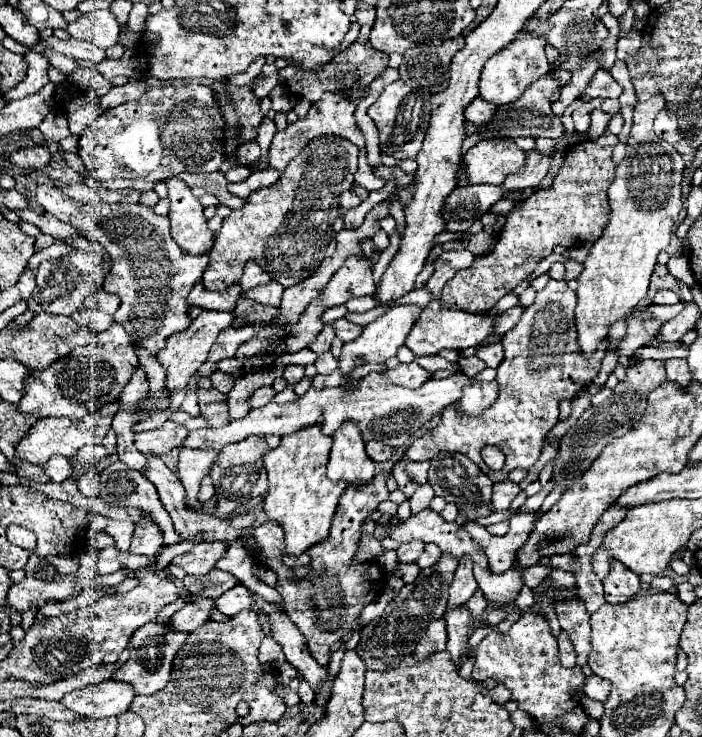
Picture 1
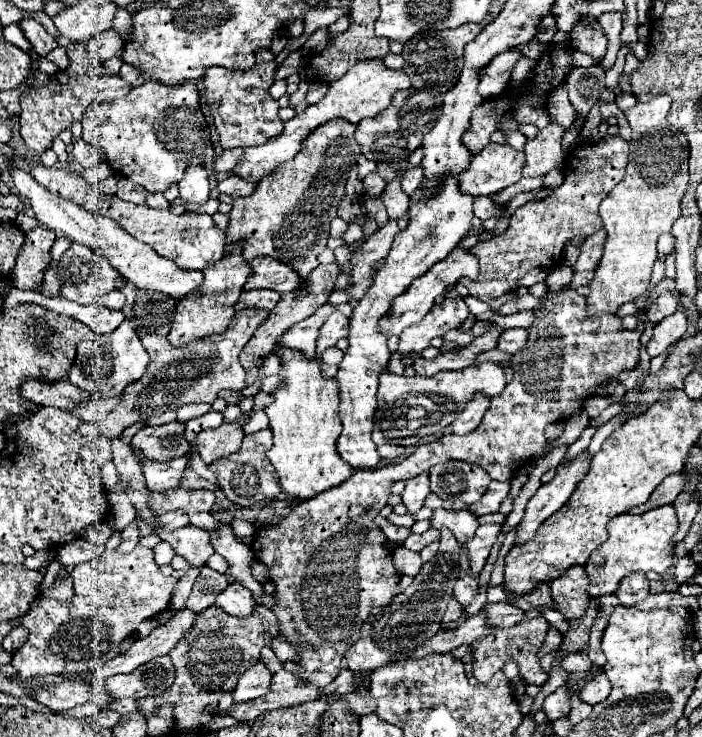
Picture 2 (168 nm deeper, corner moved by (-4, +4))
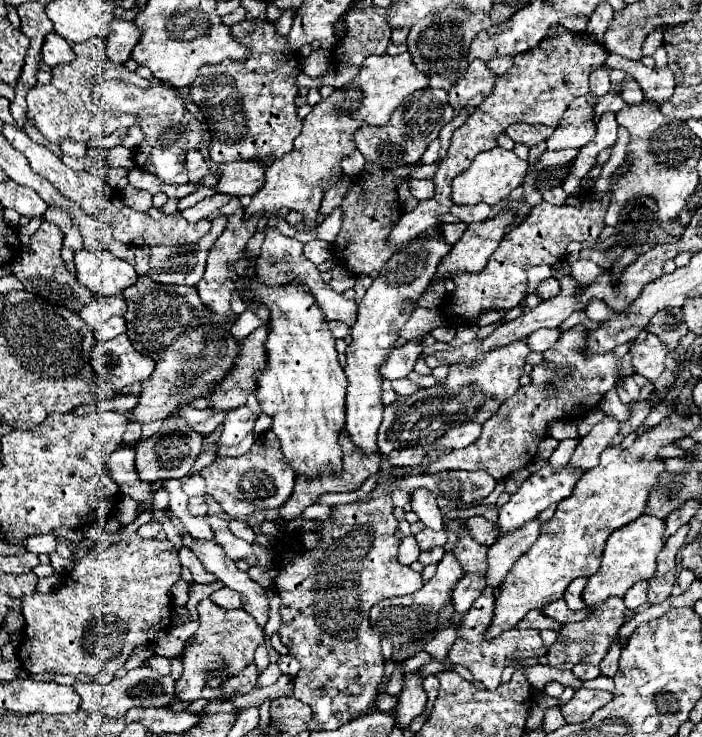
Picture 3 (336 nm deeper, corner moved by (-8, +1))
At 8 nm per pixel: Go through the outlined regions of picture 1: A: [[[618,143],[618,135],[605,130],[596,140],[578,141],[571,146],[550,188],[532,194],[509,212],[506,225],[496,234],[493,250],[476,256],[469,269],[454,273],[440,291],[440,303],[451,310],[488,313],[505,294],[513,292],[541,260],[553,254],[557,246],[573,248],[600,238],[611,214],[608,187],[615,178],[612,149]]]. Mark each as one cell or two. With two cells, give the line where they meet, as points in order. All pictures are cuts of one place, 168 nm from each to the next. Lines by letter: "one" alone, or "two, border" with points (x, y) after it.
A: one

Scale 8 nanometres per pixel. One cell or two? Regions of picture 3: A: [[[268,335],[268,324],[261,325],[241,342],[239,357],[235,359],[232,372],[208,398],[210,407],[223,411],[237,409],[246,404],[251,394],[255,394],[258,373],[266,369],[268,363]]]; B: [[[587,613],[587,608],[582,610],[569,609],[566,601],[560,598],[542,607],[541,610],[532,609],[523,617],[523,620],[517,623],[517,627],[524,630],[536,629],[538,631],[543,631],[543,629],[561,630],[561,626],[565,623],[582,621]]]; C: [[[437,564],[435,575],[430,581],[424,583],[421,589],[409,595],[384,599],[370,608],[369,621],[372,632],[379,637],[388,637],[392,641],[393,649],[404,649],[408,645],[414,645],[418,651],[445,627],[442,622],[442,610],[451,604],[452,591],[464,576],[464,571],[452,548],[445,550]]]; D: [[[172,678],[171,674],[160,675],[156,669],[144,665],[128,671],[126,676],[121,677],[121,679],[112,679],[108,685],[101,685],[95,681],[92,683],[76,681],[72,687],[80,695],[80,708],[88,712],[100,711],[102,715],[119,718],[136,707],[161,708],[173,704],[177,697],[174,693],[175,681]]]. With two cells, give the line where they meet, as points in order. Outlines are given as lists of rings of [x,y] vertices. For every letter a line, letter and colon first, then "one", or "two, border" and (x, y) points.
A: one
B: two, border (541, 610), (545, 616), (556, 620), (561, 625)
C: one
D: one

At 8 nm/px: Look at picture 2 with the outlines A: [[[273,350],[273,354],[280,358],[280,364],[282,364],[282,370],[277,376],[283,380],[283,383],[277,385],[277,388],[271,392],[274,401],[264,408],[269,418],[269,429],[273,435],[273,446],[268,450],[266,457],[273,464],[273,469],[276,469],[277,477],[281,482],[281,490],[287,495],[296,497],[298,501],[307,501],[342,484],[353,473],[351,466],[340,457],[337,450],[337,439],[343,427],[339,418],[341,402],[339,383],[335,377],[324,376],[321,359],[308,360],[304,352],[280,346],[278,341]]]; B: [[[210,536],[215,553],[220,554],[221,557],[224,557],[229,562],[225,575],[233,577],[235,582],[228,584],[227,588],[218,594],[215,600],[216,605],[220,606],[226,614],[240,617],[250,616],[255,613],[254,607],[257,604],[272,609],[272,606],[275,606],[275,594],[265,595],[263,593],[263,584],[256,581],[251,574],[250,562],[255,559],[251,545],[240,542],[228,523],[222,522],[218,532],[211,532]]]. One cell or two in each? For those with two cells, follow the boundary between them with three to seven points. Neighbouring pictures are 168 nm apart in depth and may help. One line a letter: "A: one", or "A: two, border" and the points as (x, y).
A: one
B: two, border (235, 583), (239, 582), (243, 585), (257, 603)

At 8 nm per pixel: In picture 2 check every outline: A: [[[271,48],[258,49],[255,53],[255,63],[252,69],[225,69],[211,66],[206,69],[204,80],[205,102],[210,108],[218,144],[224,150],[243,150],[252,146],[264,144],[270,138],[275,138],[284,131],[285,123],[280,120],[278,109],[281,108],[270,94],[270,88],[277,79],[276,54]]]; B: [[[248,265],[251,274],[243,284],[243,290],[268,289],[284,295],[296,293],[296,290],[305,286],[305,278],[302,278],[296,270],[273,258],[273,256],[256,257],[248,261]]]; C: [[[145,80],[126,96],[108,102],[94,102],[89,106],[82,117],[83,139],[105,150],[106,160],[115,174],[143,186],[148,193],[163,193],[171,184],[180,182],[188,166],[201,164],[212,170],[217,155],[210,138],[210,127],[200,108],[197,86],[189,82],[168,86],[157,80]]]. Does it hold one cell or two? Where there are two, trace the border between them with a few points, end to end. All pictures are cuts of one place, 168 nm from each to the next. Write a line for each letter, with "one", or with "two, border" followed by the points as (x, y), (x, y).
A: one
B: one
C: one

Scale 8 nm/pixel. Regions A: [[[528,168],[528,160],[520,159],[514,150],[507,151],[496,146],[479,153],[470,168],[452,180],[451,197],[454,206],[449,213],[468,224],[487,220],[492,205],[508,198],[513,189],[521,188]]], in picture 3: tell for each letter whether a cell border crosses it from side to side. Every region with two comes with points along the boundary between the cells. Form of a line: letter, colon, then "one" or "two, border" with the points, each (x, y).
A: two, border (454, 204), (467, 205), (483, 201), (490, 206)

